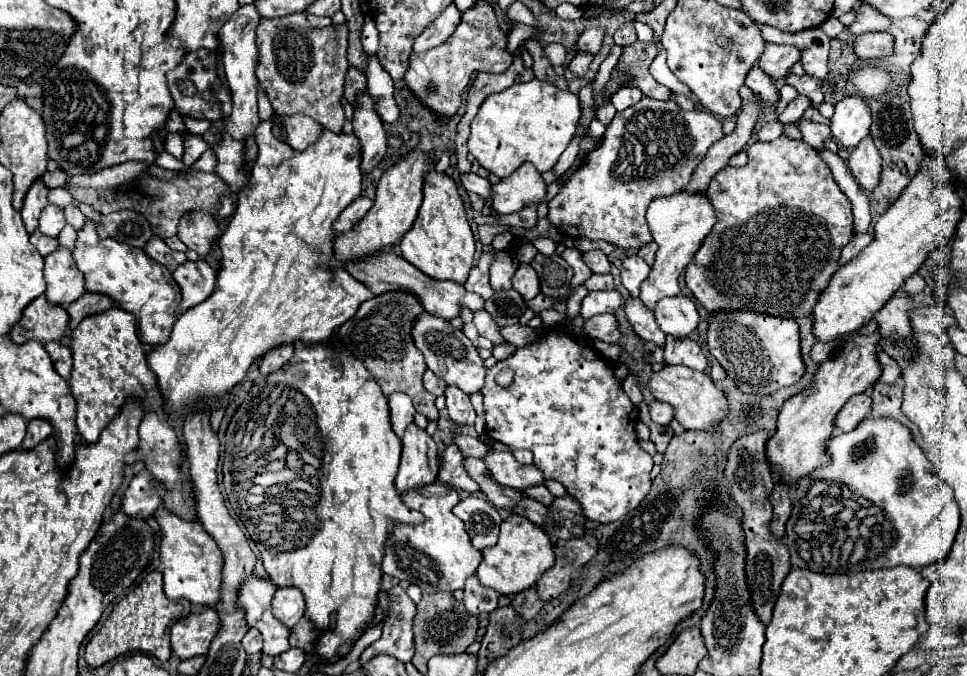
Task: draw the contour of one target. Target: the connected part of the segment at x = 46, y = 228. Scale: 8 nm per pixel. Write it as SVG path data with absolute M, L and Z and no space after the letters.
M47 205L39 217L39 231L47 237L57 237L63 227L65 227L63 209L55 205Z

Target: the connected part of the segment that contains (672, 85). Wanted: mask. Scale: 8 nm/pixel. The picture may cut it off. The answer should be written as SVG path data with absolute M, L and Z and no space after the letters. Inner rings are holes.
M659 43L657 47L659 47L659 57L655 57L655 61L651 63L651 75L657 79L657 83L669 87L671 91L675 91L675 93L679 93L679 95L683 95L683 97L687 97L687 99L693 99L691 89L685 87L685 85L683 85L683 83L681 83L681 81L667 69L667 65L665 65L665 51L663 51L663 45Z

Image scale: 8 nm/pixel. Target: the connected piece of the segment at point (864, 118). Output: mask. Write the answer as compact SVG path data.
M863 95L843 97L831 117L831 133L843 147L855 147L869 135L871 107Z

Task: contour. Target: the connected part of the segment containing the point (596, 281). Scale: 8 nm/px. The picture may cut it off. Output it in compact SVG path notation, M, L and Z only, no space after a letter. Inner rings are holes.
M593 275L591 279L585 281L585 287L589 291L595 291L595 289L615 289L615 281L613 281L613 275Z

